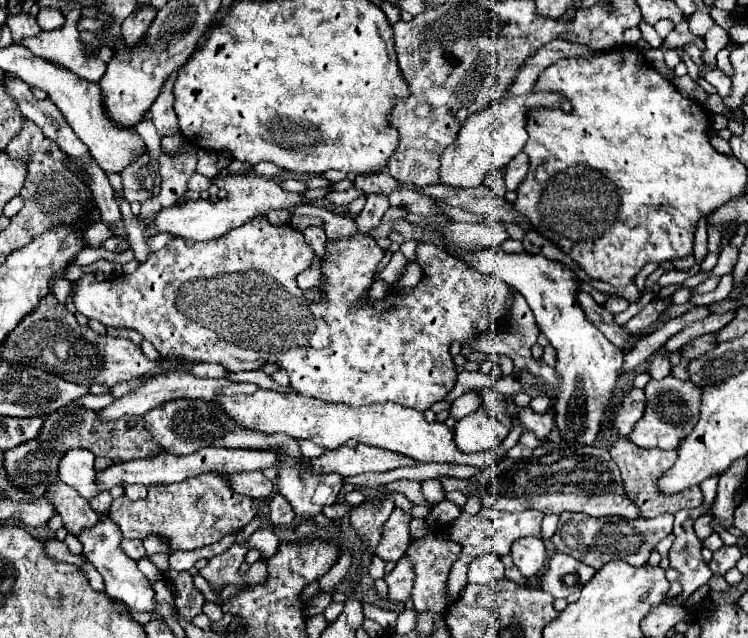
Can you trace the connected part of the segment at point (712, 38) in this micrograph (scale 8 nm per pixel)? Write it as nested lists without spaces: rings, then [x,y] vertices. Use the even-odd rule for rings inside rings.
[[[717,24],[705,34],[705,50],[702,52],[702,60],[706,67],[713,69],[717,66],[716,55],[728,44],[729,40],[728,32]]]

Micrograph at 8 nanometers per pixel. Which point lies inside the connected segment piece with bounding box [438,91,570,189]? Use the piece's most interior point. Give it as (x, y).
(490, 139)

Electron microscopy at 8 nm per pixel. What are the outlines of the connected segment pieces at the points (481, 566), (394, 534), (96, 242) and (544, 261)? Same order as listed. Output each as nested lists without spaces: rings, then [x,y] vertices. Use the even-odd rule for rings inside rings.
[[[494,553],[480,555],[470,563],[468,583],[488,585],[490,581],[500,581],[502,577],[504,577],[504,565],[502,565],[500,557]]]
[[[394,509],[394,513],[388,517],[388,521],[382,527],[382,539],[378,543],[378,547],[374,549],[374,555],[384,559],[384,561],[398,561],[408,545],[410,545],[410,515],[404,513],[402,509]]]
[[[104,221],[92,223],[84,233],[84,241],[88,247],[100,247],[102,241],[106,241],[108,237],[110,237],[110,227],[106,227]]]
[[[500,245],[486,247],[478,253],[464,253],[464,263],[480,273],[502,279],[514,291],[526,297],[540,331],[548,337],[550,345],[558,353],[556,373],[560,381],[560,393],[554,407],[560,435],[570,443],[592,445],[598,437],[600,421],[610,405],[624,353],[586,319],[586,313],[578,303],[580,285],[572,271],[544,255],[526,251],[510,253]]]

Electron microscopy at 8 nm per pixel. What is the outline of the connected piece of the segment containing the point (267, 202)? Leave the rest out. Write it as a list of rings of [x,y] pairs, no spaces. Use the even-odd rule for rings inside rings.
[[[232,175],[230,177],[230,195],[226,197],[226,201],[218,201],[213,203],[209,199],[199,198],[198,200],[186,202],[186,205],[172,205],[164,211],[160,211],[154,221],[150,225],[158,227],[158,231],[172,231],[184,239],[192,239],[192,241],[206,241],[206,239],[216,239],[222,237],[224,233],[228,233],[230,229],[236,229],[248,221],[252,221],[254,217],[266,215],[270,209],[284,209],[290,211],[298,205],[318,205],[324,207],[336,215],[348,215],[348,207],[340,205],[334,207],[330,201],[326,199],[318,199],[318,201],[308,201],[304,197],[304,193],[290,193],[284,191],[276,181],[272,179],[264,179],[260,175]]]

